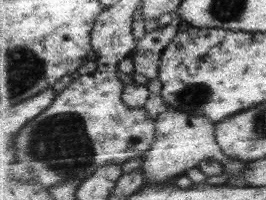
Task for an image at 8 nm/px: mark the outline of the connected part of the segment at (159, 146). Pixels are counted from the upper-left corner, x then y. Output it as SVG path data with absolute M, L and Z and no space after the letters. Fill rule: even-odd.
M164 106L156 120L156 140L145 152L141 165L146 172L147 184L173 183L178 176L185 175L189 168L197 168L199 163L205 160L220 162L224 166L224 172L228 174L242 174L247 165L245 161L232 159L223 152L221 145L217 142L216 122L209 117Z

